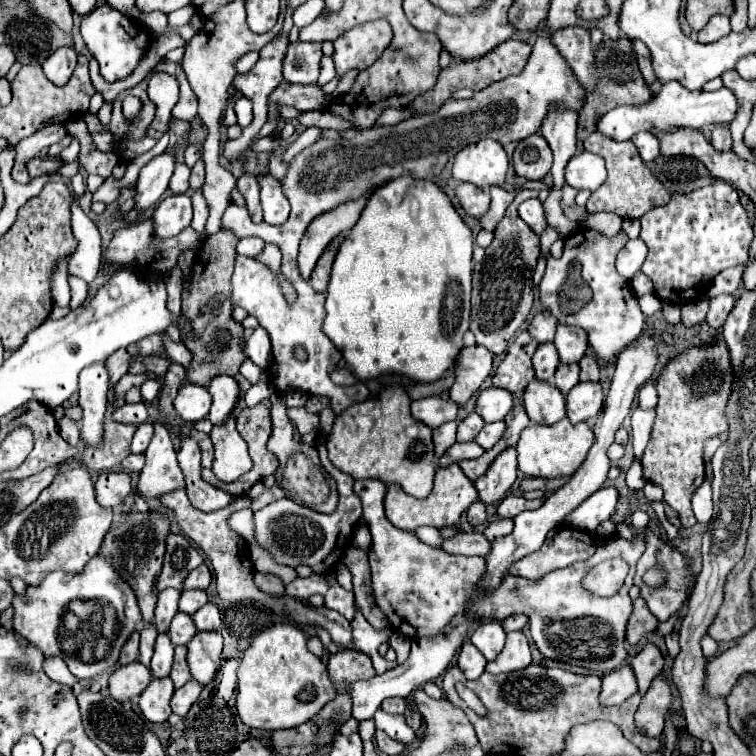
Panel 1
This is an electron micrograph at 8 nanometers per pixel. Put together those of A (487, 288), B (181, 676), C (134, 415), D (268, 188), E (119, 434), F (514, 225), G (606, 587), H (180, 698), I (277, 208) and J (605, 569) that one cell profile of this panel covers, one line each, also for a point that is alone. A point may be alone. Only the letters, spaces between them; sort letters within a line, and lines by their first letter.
A F
B
C
D I
E
G J
H

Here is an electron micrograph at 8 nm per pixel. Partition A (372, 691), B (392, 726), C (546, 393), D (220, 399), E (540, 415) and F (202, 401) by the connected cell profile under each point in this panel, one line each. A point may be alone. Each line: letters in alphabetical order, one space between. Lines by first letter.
A
B
C E
D
F

